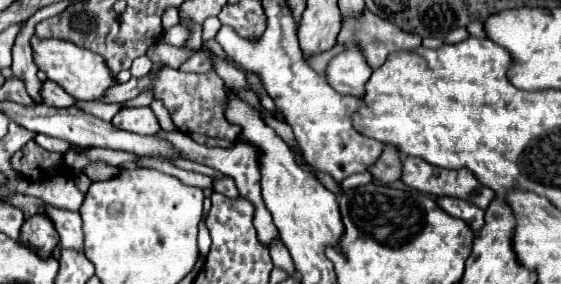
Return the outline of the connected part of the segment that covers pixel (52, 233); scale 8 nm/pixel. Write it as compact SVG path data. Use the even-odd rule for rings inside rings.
M39 213L23 223L19 241L37 255L49 257L59 243L59 235L57 229L53 227L53 221L45 213Z

